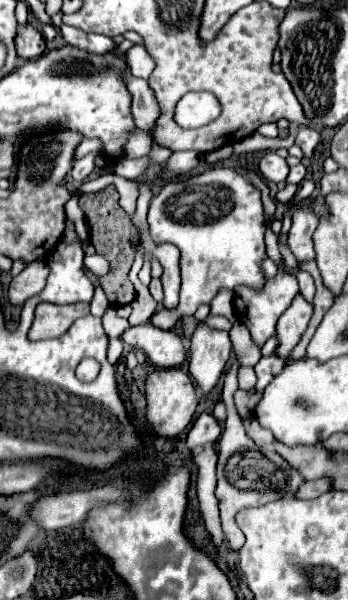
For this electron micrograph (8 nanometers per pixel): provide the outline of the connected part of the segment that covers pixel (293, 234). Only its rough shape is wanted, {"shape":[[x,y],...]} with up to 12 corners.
{"shape":[[310,208],[292,214],[288,248],[298,262],[314,258],[318,218]]}

